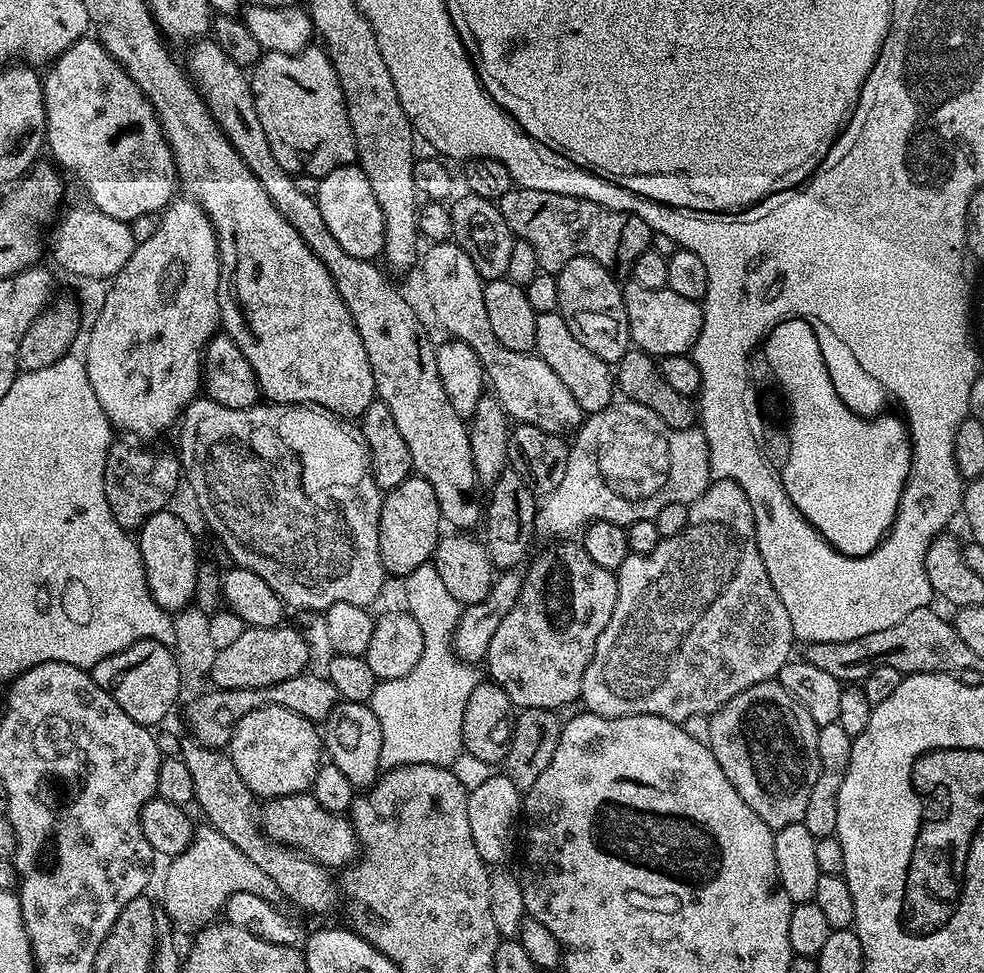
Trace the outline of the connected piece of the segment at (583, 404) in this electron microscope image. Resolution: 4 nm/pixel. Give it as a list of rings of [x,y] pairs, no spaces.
[[[559,311],[541,312],[537,315],[534,338],[536,339],[535,355],[540,356],[542,362],[546,362],[546,366],[550,366],[550,370],[554,370],[554,374],[558,374],[558,379],[566,385],[566,390],[570,390],[570,398],[574,398],[574,402],[578,402],[578,406],[585,414],[600,412],[603,408],[607,408],[609,404],[613,403],[613,369],[605,360],[598,358],[598,354],[593,354],[590,350],[586,350],[586,346],[582,346],[582,342],[578,342],[578,338],[574,338],[574,334],[570,334],[570,326],[566,326],[566,322],[560,317]]]

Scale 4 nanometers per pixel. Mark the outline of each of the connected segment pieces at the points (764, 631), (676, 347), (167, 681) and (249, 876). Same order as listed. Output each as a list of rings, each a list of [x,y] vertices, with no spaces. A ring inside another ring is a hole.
[[[713,479],[707,490],[697,500],[692,501],[688,510],[688,524],[685,525],[683,531],[661,538],[658,546],[650,550],[650,554],[628,555],[615,573],[615,577],[618,598],[614,606],[614,614],[610,614],[610,622],[606,622],[606,630],[602,630],[598,638],[596,653],[592,655],[590,666],[586,666],[586,674],[582,678],[580,691],[583,707],[596,716],[604,716],[607,720],[623,716],[657,716],[677,722],[688,722],[684,720],[692,720],[695,716],[708,718],[723,704],[730,702],[734,694],[742,694],[742,690],[755,684],[776,680],[782,666],[793,659],[794,637],[790,614],[786,614],[786,606],[782,604],[782,598],[778,598],[778,590],[774,590],[774,582],[770,582],[768,566],[762,562],[760,541],[756,539],[756,523],[750,502],[742,486],[738,486],[732,480]]]
[[[628,282],[622,288],[628,334],[631,343],[641,352],[653,358],[665,356],[682,356],[691,353],[704,321],[704,309],[690,298],[682,298],[682,294],[674,294],[668,287],[655,292],[646,290],[646,286]]]
[[[139,640],[126,650],[106,658],[90,669],[92,680],[106,690],[134,718],[145,726],[157,726],[168,716],[168,711],[180,700],[179,666],[171,647],[157,640]]]
[[[201,824],[195,827],[193,839],[190,846],[182,854],[173,857],[164,874],[164,884],[162,886],[162,906],[161,911],[165,912],[169,920],[180,928],[188,928],[190,932],[199,931],[213,923],[222,913],[223,908],[230,896],[240,891],[248,891],[268,901],[272,905],[278,906],[283,903],[283,896],[278,889],[278,884],[274,878],[263,873],[254,862],[247,858],[246,854],[238,850],[225,835],[209,824]]]

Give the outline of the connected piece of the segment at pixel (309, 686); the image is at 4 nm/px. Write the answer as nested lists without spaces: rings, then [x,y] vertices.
[[[312,670],[299,672],[294,678],[286,678],[286,682],[274,682],[274,686],[262,686],[261,688],[216,688],[215,690],[207,690],[200,697],[194,698],[186,704],[184,709],[184,720],[188,723],[191,739],[197,740],[199,744],[205,744],[207,748],[227,749],[232,742],[232,735],[238,726],[238,722],[242,722],[242,718],[246,718],[246,714],[250,714],[259,708],[266,706],[282,706],[286,710],[294,710],[294,714],[298,714],[302,718],[313,722],[323,722],[330,714],[330,710],[334,708],[338,702],[338,697],[334,686],[328,681],[327,675],[320,674],[315,676]]]

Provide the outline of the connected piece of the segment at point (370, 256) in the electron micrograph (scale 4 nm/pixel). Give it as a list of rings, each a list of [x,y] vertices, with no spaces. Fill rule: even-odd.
[[[350,163],[319,177],[319,181],[314,199],[327,229],[334,234],[334,242],[338,242],[346,254],[354,254],[354,258],[375,261],[384,250],[384,223],[378,198],[374,198],[366,174],[355,163]]]

